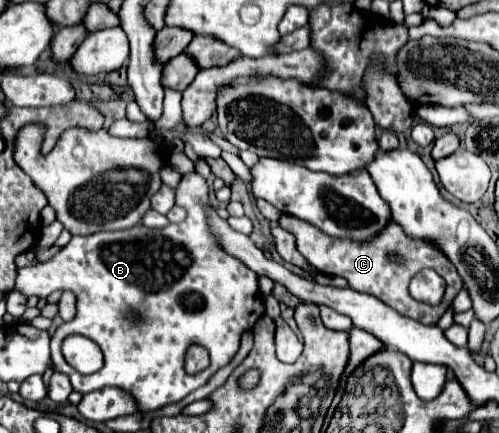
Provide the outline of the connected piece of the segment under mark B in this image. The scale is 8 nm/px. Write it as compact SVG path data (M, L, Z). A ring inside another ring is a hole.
M194 172L182 176L182 182L176 188L178 204L198 204L188 212L188 218L180 224L168 224L166 228L146 228L142 224L118 230L118 232L96 232L92 236L74 236L64 250L52 258L50 262L20 268L16 278L16 290L26 296L40 296L46 298L54 290L70 290L76 294L78 300L78 314L72 322L62 324L52 336L52 362L58 372L70 376L72 388L80 394L88 394L92 390L100 390L106 386L114 386L126 390L134 400L140 412L158 410L166 404L180 402L184 396L194 392L196 388L204 386L220 368L224 368L240 348L242 334L250 332L258 318L264 316L264 302L258 290L258 274L248 270L242 262L236 262L230 254L220 250L218 238L212 234L208 226L208 184L206 180ZM132 308L138 308L142 320L132 326L128 314ZM80 334L94 340L100 350L104 352L104 368L94 374L80 374L76 372L66 360L60 350L62 342L72 336ZM190 346L202 346L210 354L210 368L190 376L184 370L184 356Z

